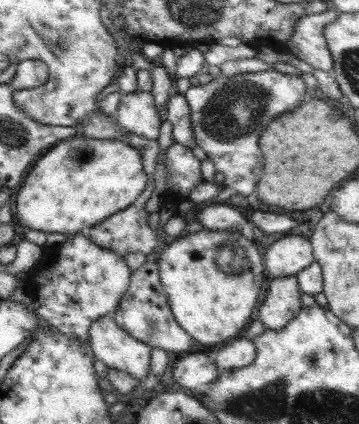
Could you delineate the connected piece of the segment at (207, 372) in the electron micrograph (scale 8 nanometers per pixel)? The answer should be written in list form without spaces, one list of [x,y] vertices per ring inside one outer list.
[[[188,353],[185,357],[175,359],[175,369],[173,371],[173,380],[178,382],[180,386],[186,388],[203,389],[206,385],[210,385],[218,379],[221,369],[215,365],[211,359],[211,355],[201,355]]]

